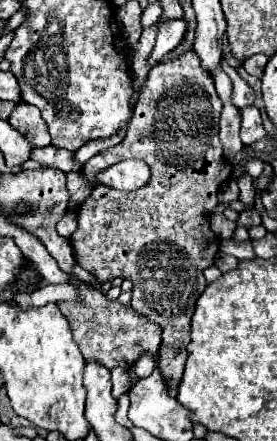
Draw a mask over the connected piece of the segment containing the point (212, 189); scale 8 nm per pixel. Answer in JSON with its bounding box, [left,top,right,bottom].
[70,50,232,388]

